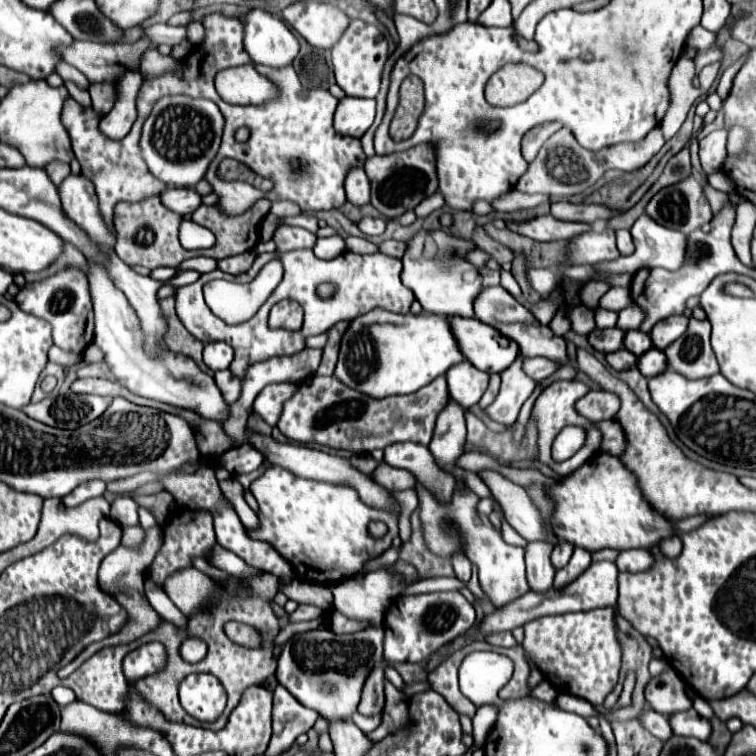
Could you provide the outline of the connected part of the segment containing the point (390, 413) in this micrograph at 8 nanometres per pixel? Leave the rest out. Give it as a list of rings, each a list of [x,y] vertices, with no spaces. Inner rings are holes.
[[[310,376],[300,384],[300,390],[284,404],[278,428],[284,436],[296,442],[318,442],[336,450],[370,454],[376,448],[386,448],[394,442],[430,444],[436,418],[448,402],[448,384],[438,376],[428,386],[408,396],[390,396],[384,400],[370,398],[348,388],[334,376]]]

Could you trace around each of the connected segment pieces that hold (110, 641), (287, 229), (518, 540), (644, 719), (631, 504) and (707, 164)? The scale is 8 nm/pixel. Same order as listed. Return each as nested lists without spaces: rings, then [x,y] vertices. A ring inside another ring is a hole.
[[[158,528],[158,532],[152,530],[152,532],[148,532],[146,536],[148,536],[148,542],[142,544],[140,548],[118,546],[114,552],[110,552],[110,554],[104,558],[104,562],[102,562],[102,566],[100,566],[100,570],[98,570],[100,588],[102,588],[106,594],[112,594],[112,598],[116,598],[116,600],[120,602],[120,606],[124,606],[124,610],[126,610],[126,614],[128,614],[126,626],[122,626],[120,632],[116,632],[116,634],[112,634],[112,636],[108,636],[108,638],[104,638],[104,640],[100,642],[90,644],[84,652],[80,652],[80,654],[74,658],[72,664],[66,664],[66,666],[58,672],[58,678],[70,676],[78,666],[81,666],[92,654],[96,654],[98,650],[108,646],[116,646],[116,644],[132,642],[132,640],[140,638],[142,634],[154,630],[154,628],[160,624],[160,616],[156,614],[154,608],[150,608],[150,604],[148,604],[148,600],[146,600],[146,596],[144,596],[144,574],[142,574],[142,572],[152,564],[156,552],[158,552],[160,546],[162,546],[164,534],[162,534],[162,530]],[[124,552],[126,552],[126,554],[124,554]]]
[[[280,226],[274,232],[276,242],[276,252],[290,252],[290,250],[298,250],[298,248],[314,248],[316,244],[316,236],[304,228],[292,228],[292,226]]]
[[[505,520],[501,524],[501,534],[508,544],[525,547],[528,542],[524,540]]]
[[[642,710],[640,712],[640,722],[642,722],[642,726],[650,732],[650,734],[654,734],[656,738],[660,738],[662,742],[664,740],[668,740],[670,736],[672,736],[672,728],[670,728],[670,724],[668,724],[668,718],[666,716],[662,716],[662,714],[656,714],[654,710]]]
[[[600,452],[590,458],[580,470],[574,470],[558,484],[548,486],[556,498],[556,514],[552,516],[552,532],[588,552],[602,548],[628,550],[650,548],[660,540],[676,534],[670,520],[660,516],[640,494],[634,474],[620,462],[620,458]]]
[[[714,130],[712,132],[712,148],[704,148],[704,154],[700,154],[700,164],[704,176],[716,172],[722,168],[726,158],[726,130]]]

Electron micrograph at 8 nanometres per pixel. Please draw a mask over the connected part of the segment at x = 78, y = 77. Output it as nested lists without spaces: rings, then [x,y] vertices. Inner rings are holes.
[[[58,62],[56,68],[54,68],[54,72],[60,74],[64,82],[66,82],[66,80],[72,80],[72,82],[76,82],[78,86],[82,86],[82,88],[88,90],[88,84],[90,84],[90,82],[88,82],[86,76],[84,76],[82,72],[78,72],[74,66],[70,66],[70,64],[66,64],[66,62]]]

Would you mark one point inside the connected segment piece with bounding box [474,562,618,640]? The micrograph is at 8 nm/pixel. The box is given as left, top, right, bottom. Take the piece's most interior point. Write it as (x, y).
(596, 588)

